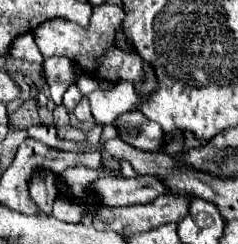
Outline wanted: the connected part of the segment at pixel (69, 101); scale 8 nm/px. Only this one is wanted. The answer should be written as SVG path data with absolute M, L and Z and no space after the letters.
M73 83L73 85L69 85L69 89L67 89L65 95L63 95L63 105L67 107L67 111L73 111L81 99L83 99L83 93L81 93L79 87Z

